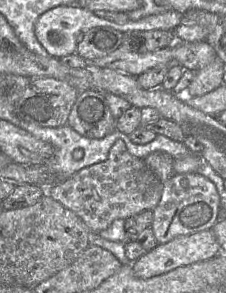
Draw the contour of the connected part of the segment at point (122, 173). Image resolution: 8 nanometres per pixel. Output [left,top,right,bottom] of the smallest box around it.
[46,141,164,234]

